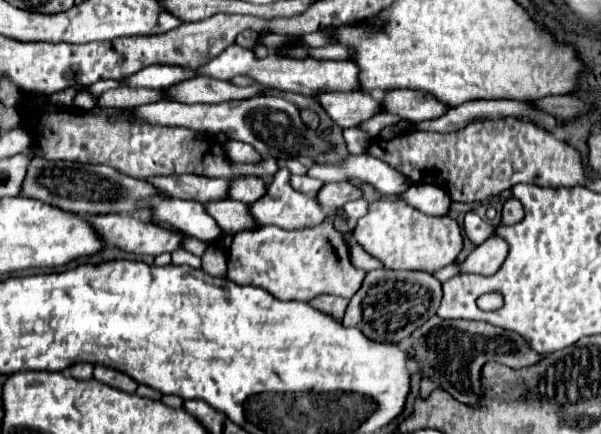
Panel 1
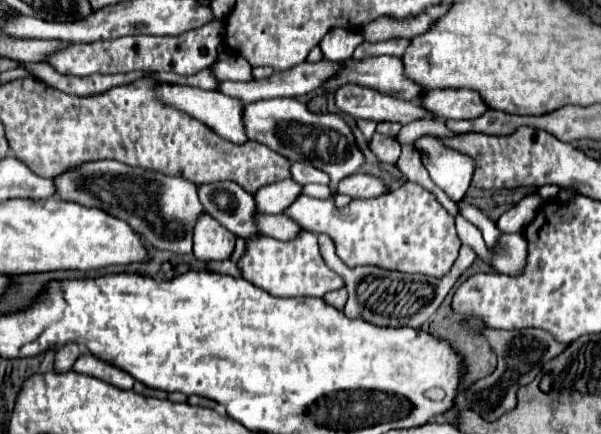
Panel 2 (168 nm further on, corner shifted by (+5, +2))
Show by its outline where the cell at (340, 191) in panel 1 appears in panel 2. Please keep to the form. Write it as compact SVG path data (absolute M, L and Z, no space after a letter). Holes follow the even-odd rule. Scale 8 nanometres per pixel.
M357 173L351 177L345 177L343 181L339 181L337 193L345 193L349 197L379 197L383 193L387 193L387 185L383 183L383 179L375 177L375 175L367 175L367 173Z

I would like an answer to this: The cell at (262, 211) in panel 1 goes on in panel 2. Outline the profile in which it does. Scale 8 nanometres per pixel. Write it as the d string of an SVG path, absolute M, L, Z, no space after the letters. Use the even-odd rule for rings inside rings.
M411 181L381 197L353 199L343 209L337 209L331 199L323 201L301 195L285 215L307 231L329 235L335 243L335 253L347 267L375 265L389 271L443 277L453 267L461 247L455 219L431 191Z

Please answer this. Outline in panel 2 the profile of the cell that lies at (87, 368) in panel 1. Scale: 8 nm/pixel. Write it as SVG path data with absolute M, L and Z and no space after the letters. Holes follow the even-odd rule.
M65 343L63 347L55 349L55 369L57 371L69 371L77 357L83 353L83 349L77 343Z

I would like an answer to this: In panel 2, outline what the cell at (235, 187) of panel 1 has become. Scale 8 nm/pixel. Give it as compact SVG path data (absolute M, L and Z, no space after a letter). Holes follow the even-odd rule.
M285 179L267 187L261 187L253 197L257 201L257 207L261 213L283 213L299 195L303 193L303 187L295 183L293 179Z

